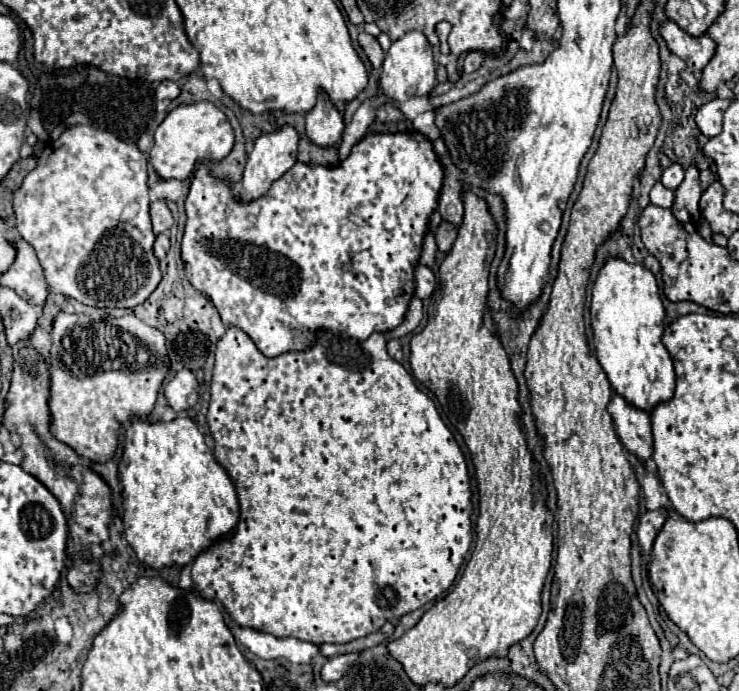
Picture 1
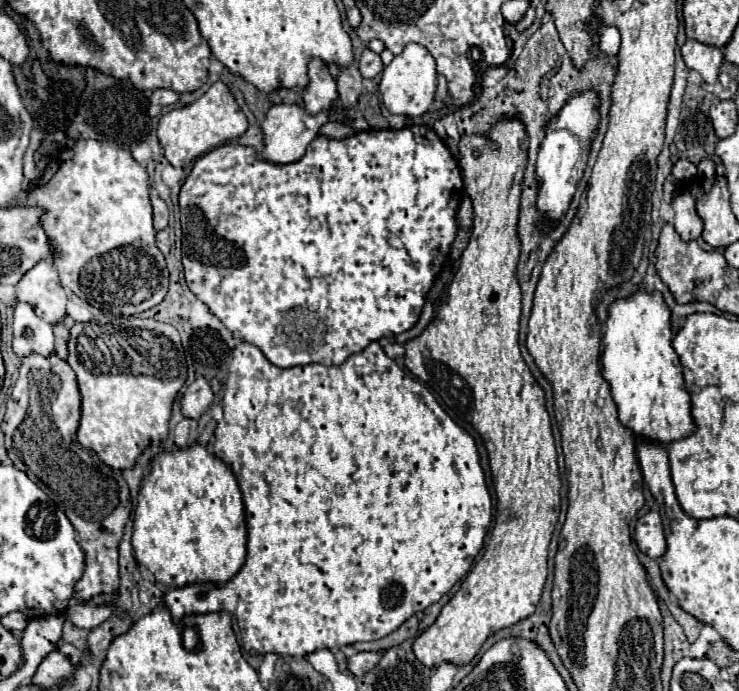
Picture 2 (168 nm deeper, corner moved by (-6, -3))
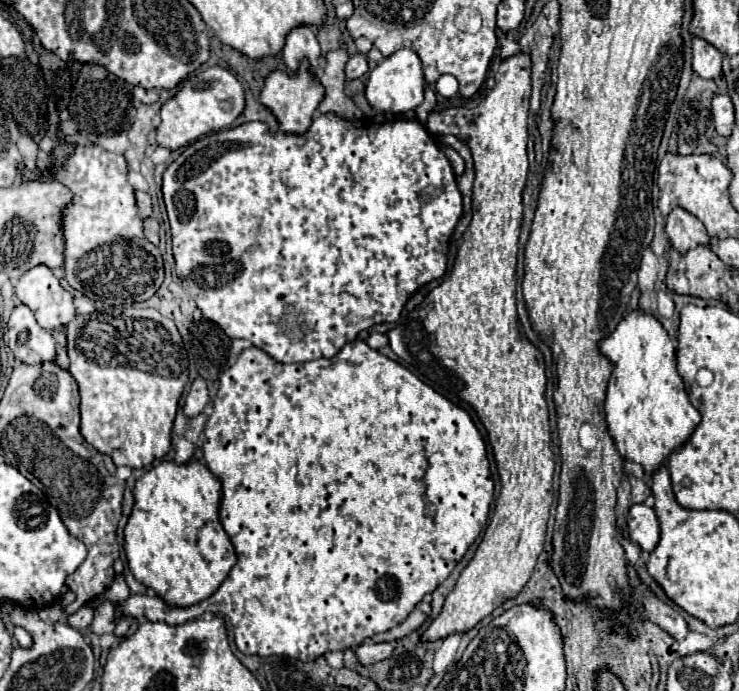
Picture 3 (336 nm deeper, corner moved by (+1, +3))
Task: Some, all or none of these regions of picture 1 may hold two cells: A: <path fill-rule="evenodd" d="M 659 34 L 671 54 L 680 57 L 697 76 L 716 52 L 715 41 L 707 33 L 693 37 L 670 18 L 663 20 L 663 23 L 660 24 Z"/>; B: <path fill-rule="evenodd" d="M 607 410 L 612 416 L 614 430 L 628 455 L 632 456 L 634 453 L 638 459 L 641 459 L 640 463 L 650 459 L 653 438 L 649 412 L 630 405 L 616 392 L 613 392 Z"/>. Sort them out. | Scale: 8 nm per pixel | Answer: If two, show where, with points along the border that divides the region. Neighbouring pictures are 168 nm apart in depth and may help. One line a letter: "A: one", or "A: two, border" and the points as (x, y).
A: one
B: one

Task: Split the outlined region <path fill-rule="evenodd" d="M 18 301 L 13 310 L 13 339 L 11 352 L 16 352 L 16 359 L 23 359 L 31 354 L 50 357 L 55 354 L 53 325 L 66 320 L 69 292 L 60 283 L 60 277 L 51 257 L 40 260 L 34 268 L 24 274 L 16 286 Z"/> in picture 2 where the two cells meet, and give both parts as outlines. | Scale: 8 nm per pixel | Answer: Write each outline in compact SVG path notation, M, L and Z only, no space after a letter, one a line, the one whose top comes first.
M51 257L40 260L24 274L16 286L19 302L30 304L45 322L56 325L66 320L69 292L60 283L60 277Z
M17 301L13 310L13 339L11 352L16 352L16 359L23 359L31 354L50 357L55 354L53 324L45 322L30 304Z

